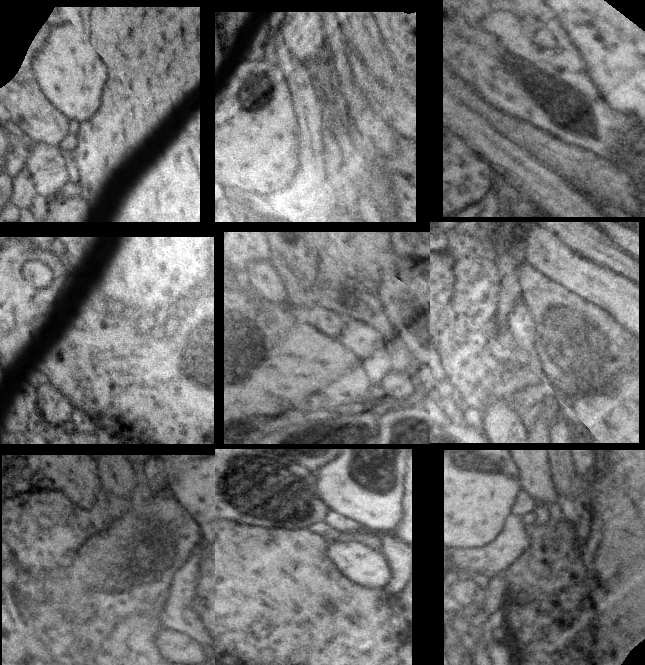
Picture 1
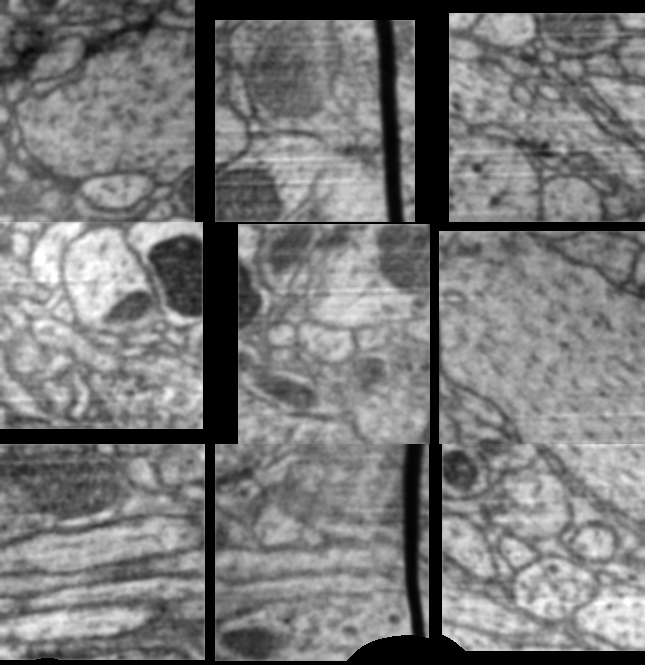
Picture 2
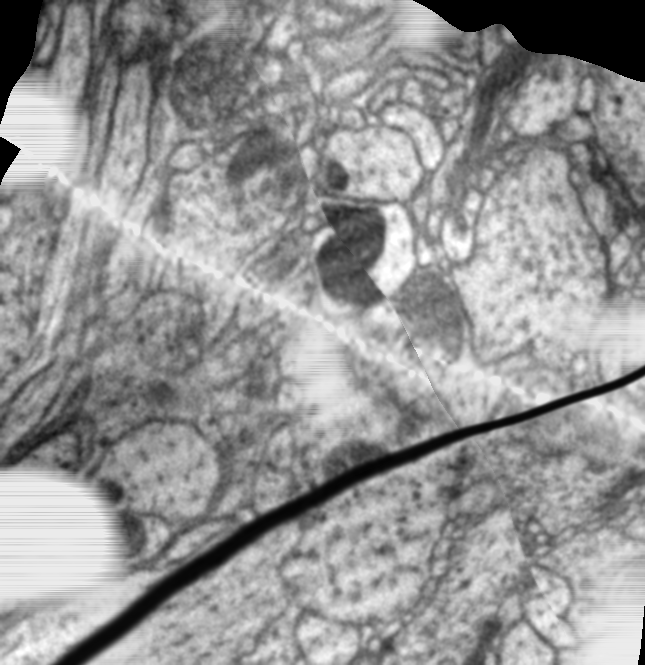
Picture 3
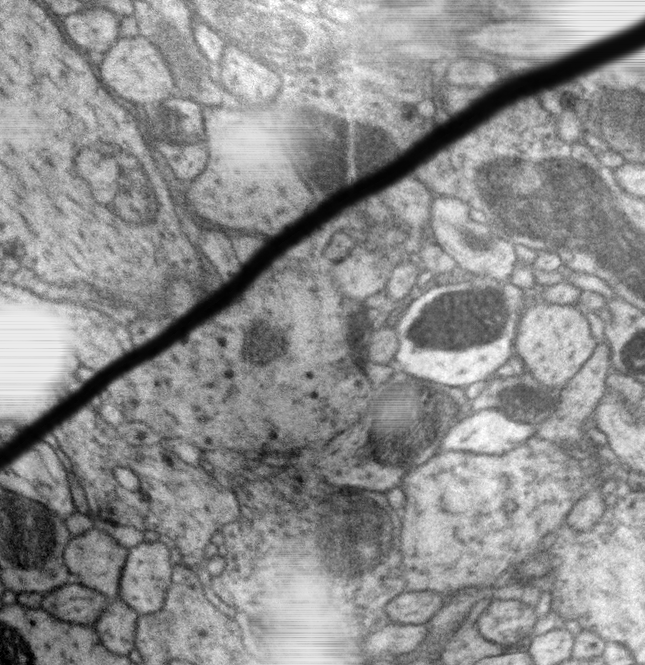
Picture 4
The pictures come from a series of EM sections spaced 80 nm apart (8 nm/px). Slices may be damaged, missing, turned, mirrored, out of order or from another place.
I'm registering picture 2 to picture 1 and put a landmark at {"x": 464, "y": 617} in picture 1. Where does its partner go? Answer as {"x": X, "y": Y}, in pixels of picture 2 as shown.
{"x": 23, "y": 201}

